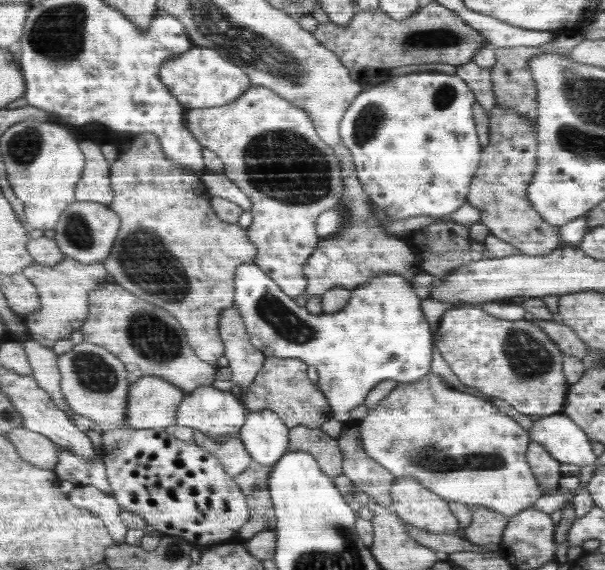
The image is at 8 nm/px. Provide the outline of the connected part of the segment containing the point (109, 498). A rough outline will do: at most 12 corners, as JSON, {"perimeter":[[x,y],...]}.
{"perimeter":[[74,487],[76,506],[102,518],[116,543],[128,528],[123,509],[111,494]]}

